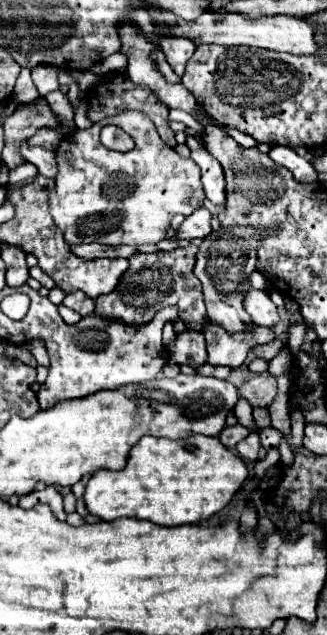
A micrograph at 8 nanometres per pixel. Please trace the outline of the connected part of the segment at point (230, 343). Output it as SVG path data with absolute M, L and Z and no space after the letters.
M210 321L210 325L204 329L204 337L208 347L208 363L238 367L244 363L250 347L274 341L276 333L274 329L252 325L252 329L246 333L230 335L228 331L224 331L222 327L216 327Z

